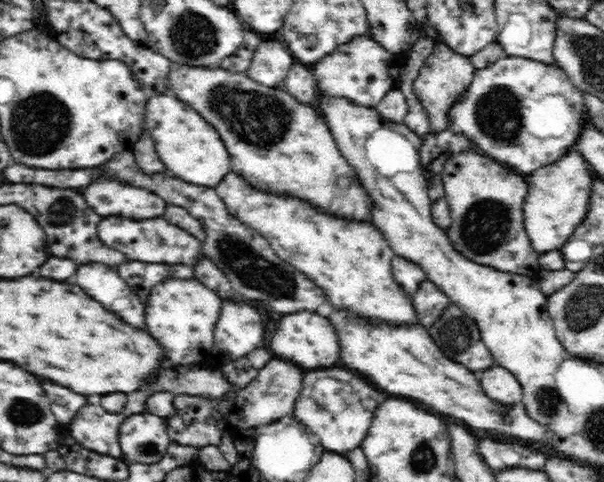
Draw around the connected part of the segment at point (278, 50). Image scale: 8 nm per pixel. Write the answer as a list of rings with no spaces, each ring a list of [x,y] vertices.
[[[278,40],[264,42],[260,50],[254,54],[245,75],[254,82],[268,88],[282,87],[283,80],[290,67],[296,62],[293,56],[284,50],[284,44]]]

